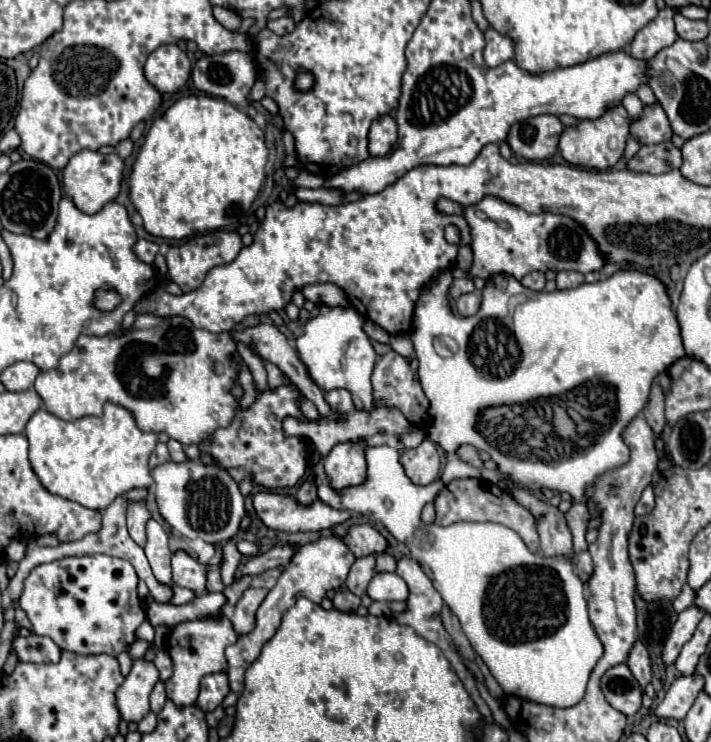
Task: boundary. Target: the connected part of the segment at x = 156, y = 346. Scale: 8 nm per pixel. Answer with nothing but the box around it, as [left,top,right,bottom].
[35,314,237,446]

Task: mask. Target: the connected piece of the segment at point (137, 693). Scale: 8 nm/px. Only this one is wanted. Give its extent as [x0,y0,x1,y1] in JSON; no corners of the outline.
[117,660,159,722]

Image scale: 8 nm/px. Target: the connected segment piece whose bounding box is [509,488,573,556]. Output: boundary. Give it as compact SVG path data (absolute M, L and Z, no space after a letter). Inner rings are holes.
M525 488L511 490L509 494L535 516L537 532L541 538L541 550L545 556L557 556L557 554L573 556L571 532L567 528L563 512L557 506L545 502L543 498Z

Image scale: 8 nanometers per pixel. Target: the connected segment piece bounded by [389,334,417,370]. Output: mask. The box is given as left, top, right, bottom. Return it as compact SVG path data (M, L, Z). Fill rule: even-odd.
M391 334L389 344L391 344L391 348L393 348L395 352L399 352L399 354L405 356L405 358L409 358L409 360L411 360L411 368L417 370L417 360L415 360L415 356L413 356L413 344L411 344L411 338L409 338L407 334Z

